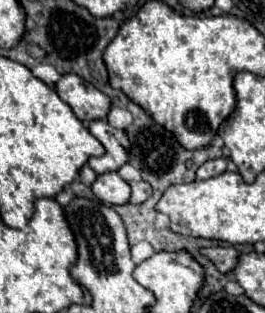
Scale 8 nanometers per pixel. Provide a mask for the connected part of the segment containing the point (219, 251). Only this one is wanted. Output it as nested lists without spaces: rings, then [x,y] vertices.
[[[208,247],[200,253],[208,257],[220,273],[230,273],[230,267],[234,267],[234,259],[238,259],[238,251],[234,247]]]

